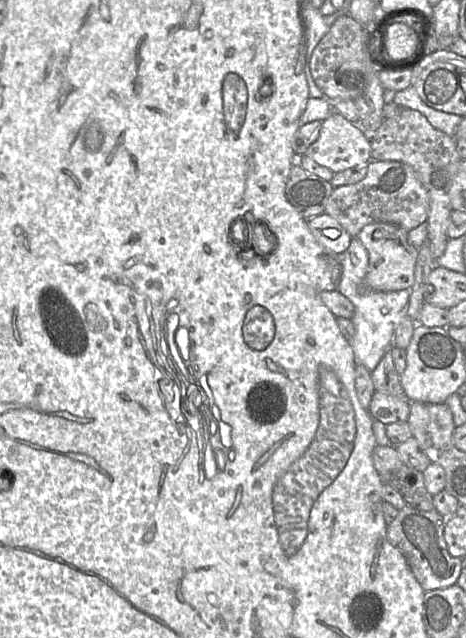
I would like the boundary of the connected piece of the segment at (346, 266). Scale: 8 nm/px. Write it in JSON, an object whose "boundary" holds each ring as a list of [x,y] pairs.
{"boundary":[[[352,238],[348,249],[340,256],[341,278],[337,290],[354,305],[355,313],[351,321],[355,333],[351,345],[357,365],[366,367],[372,372],[387,351],[393,346],[394,332],[400,319],[406,314],[410,290],[381,292],[367,288],[364,279],[368,270],[368,253],[358,238]]]}

